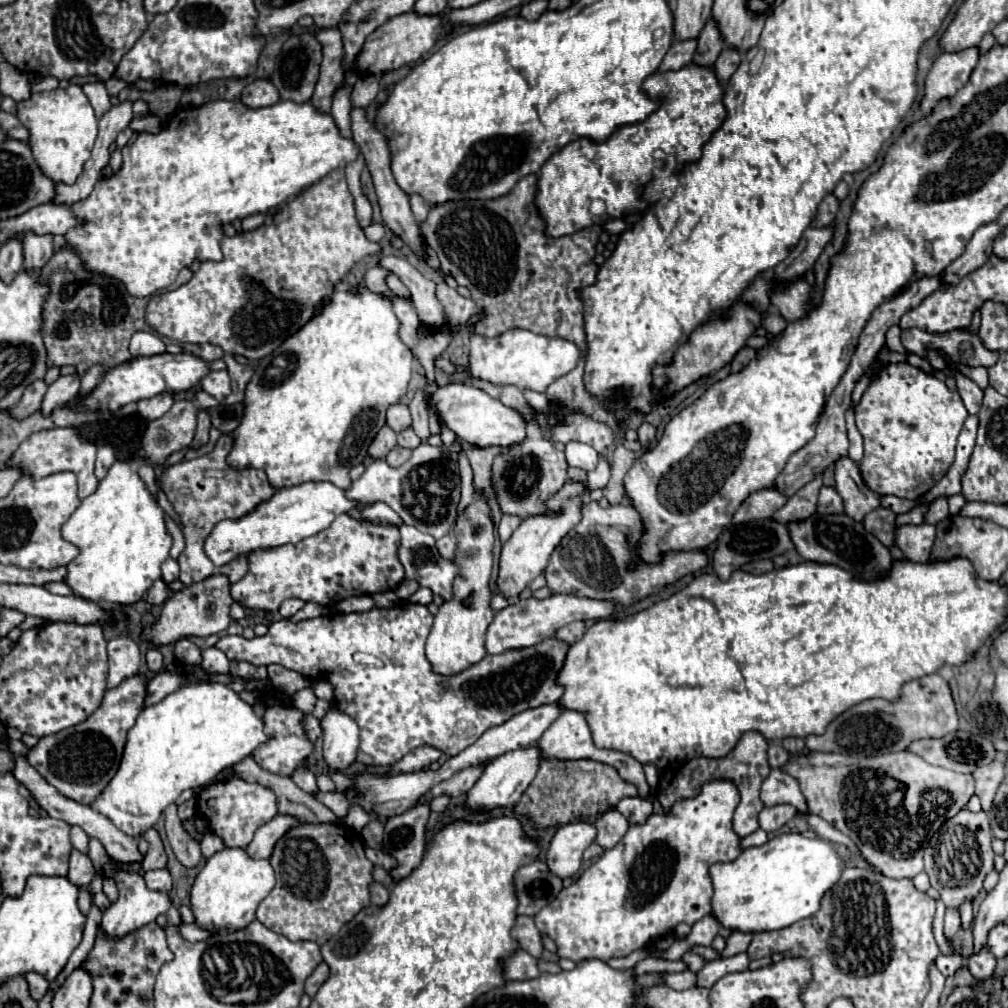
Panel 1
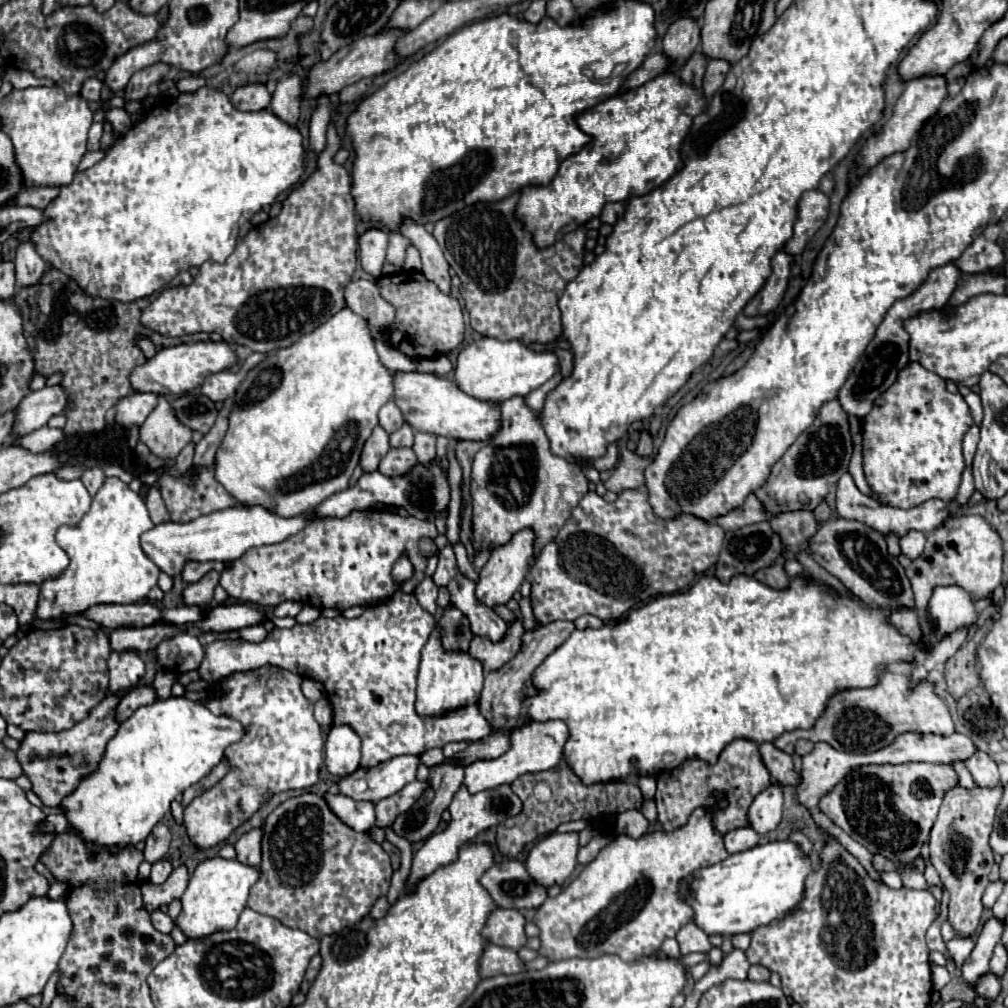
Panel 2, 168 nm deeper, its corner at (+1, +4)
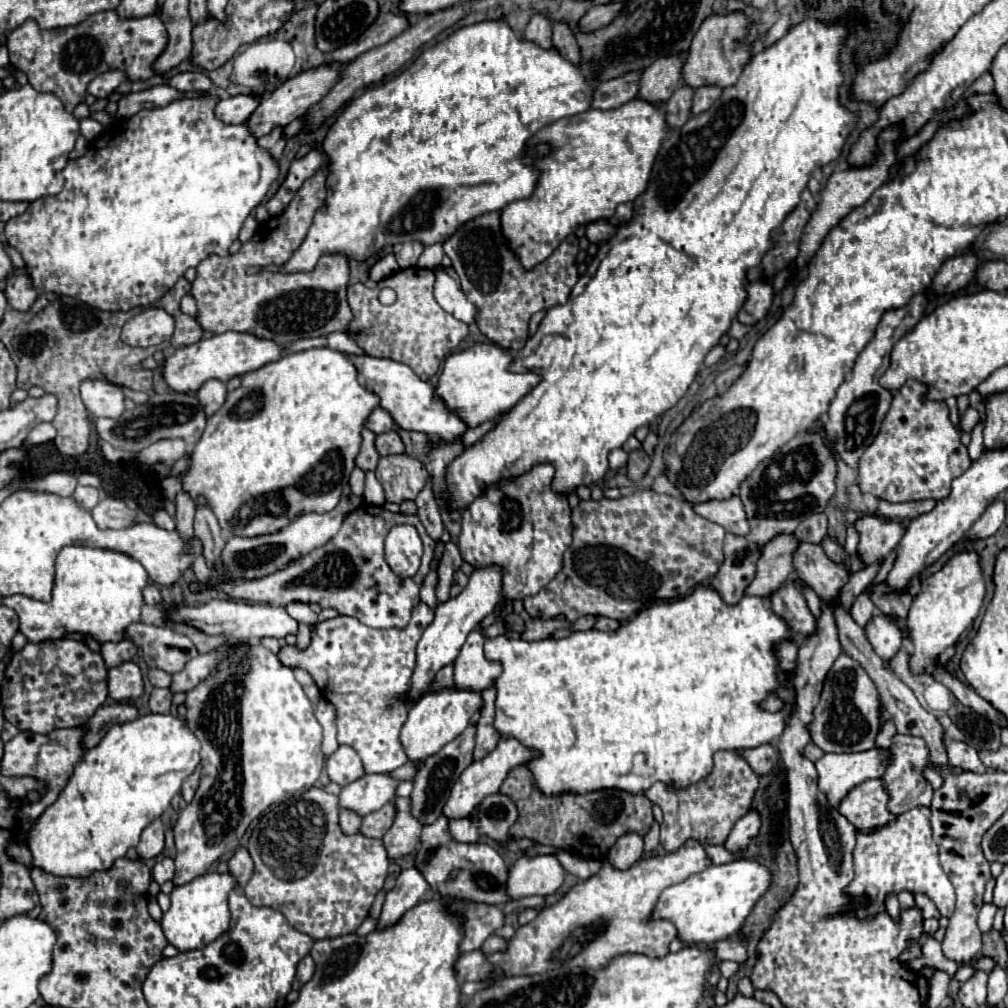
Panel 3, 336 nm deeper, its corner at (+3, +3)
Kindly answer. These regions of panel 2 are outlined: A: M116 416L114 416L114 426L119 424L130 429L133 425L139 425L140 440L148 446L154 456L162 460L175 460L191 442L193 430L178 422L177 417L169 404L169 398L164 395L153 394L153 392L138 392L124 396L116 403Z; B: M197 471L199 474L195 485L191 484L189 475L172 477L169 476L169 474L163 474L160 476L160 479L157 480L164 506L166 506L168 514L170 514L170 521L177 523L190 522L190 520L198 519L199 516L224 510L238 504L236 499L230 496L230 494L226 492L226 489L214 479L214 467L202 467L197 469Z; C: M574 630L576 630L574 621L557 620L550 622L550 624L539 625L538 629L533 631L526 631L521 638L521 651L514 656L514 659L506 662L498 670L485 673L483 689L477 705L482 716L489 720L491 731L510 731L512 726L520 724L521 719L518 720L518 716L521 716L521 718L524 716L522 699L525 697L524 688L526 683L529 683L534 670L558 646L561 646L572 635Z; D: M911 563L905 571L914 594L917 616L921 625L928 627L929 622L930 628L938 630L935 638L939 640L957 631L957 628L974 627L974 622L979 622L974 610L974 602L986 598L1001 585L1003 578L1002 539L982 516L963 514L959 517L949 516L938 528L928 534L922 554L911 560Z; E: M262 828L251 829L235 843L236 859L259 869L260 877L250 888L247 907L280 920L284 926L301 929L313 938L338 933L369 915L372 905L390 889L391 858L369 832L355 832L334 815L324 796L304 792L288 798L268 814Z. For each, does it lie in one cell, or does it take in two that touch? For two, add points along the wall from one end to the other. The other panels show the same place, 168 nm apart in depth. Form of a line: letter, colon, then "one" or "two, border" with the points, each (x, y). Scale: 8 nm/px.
A: two, border (159, 395), (152, 410), (140, 425)
B: one
C: one
D: two, border (974, 601), (965, 589), (956, 584), (938, 586), (928, 601), (934, 628)
E: two, border (261, 828), (260, 848), (259, 868)

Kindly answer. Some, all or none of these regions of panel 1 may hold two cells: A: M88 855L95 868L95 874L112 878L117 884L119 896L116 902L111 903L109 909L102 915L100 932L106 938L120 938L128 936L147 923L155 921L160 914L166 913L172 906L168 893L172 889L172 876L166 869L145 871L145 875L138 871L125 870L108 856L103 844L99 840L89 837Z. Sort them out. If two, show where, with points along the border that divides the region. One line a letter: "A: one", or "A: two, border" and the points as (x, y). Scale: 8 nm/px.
A: two, border (143, 875), (143, 881), (148, 888), (167, 893)

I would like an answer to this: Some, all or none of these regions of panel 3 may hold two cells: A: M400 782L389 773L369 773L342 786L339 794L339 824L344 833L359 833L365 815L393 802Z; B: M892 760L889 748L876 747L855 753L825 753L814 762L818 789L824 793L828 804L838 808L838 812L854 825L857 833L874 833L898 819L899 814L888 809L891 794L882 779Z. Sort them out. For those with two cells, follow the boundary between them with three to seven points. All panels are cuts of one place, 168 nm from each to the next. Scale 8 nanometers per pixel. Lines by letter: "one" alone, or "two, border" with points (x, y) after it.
A: two, border (339, 808), (350, 808), (363, 817)
B: two, border (881, 778), (879, 776), (866, 778), (856, 784), (839, 801), (838, 807)

